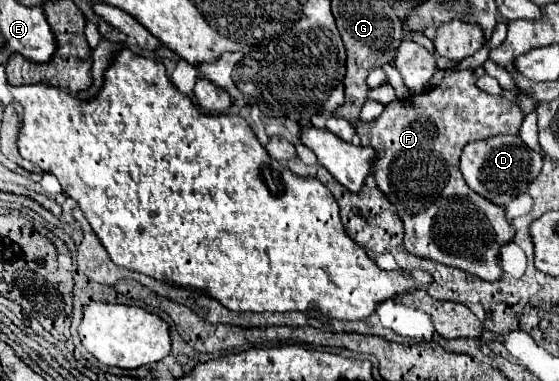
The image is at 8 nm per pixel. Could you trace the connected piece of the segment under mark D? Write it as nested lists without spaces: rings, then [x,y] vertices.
[[[496,135],[486,141],[468,143],[460,157],[460,171],[470,189],[494,205],[506,207],[512,199],[526,193],[528,185],[540,175],[542,155],[526,147],[516,135]]]

